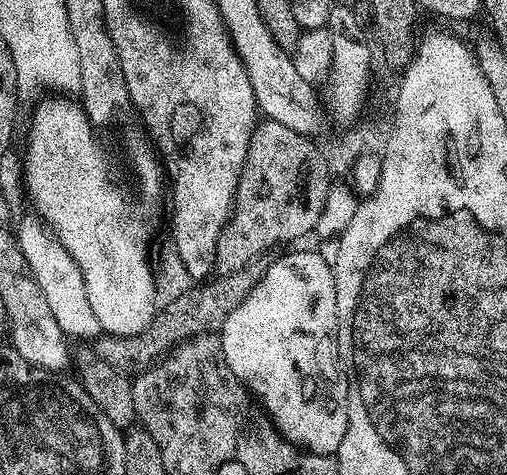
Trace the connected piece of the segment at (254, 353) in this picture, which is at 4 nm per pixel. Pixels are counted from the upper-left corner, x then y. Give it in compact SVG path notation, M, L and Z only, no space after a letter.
M290 252L287 256L273 257L266 273L256 282L252 294L248 294L248 298L244 298L244 302L240 302L240 306L236 306L236 310L232 310L232 314L228 314L222 323L220 338L242 340L238 356L230 356L226 365L257 397L285 440L317 456L337 453L348 430L348 390L344 369L338 358L334 269L327 257L325 260L318 252Z

